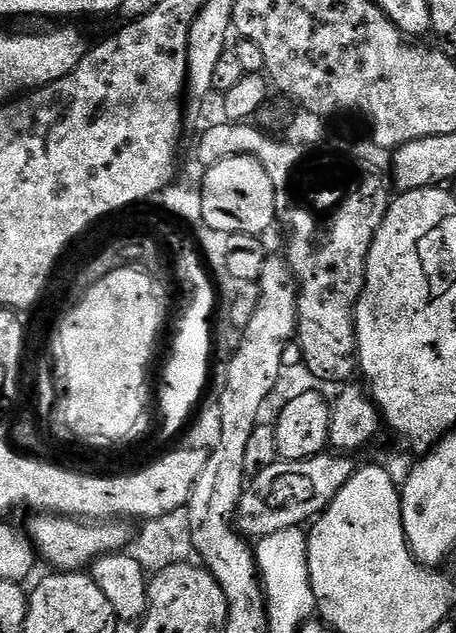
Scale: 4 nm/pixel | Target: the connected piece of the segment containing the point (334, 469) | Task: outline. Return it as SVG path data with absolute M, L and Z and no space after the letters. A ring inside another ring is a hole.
M332 451L301 461L278 461L255 474L245 488L237 513L237 528L248 539L269 537L278 531L303 526L327 509L354 472L353 458Z

